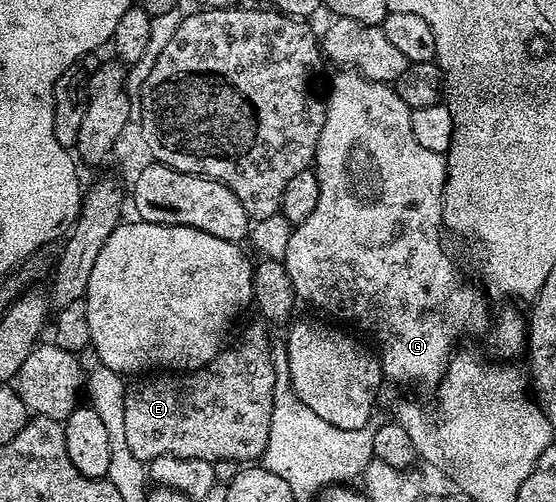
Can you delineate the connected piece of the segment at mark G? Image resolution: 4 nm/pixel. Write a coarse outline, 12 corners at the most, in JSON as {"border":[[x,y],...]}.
{"border":[[338,69],[294,294],[434,389],[486,327],[444,236],[446,157]]}

